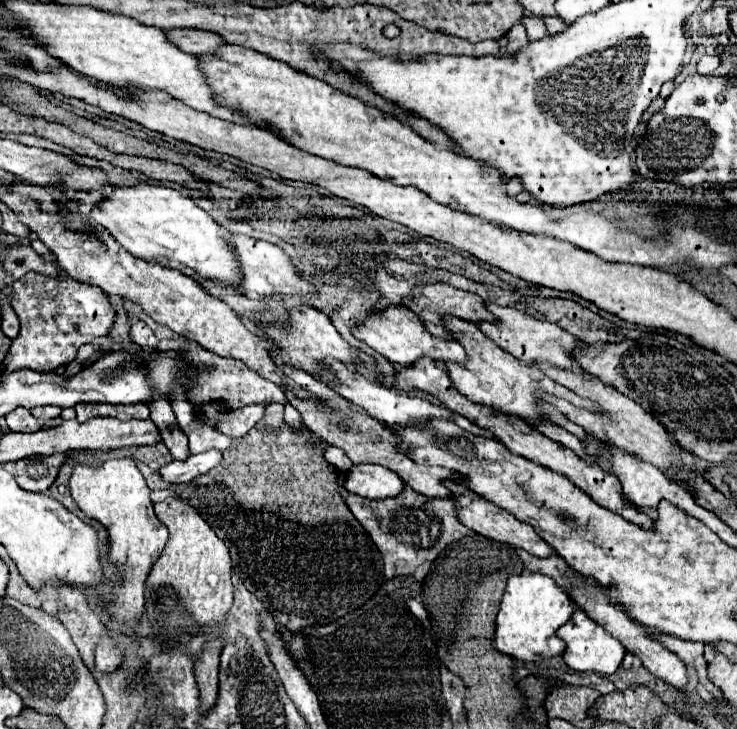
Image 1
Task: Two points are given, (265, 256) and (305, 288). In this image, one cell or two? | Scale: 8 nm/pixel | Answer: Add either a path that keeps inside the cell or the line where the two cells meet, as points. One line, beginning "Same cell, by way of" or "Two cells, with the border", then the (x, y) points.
Same cell, by way of (285, 275)

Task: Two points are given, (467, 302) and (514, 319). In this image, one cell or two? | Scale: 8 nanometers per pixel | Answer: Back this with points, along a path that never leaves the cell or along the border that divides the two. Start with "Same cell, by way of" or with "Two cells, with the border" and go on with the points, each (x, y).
Two cells, with the border (475, 324), (476, 322), (495, 322), (493, 314), (487, 309), (487, 307), (484, 306), (484, 301)

